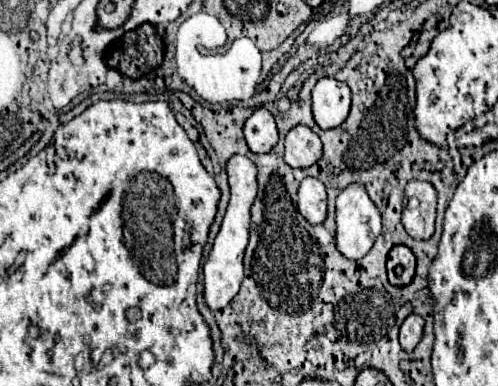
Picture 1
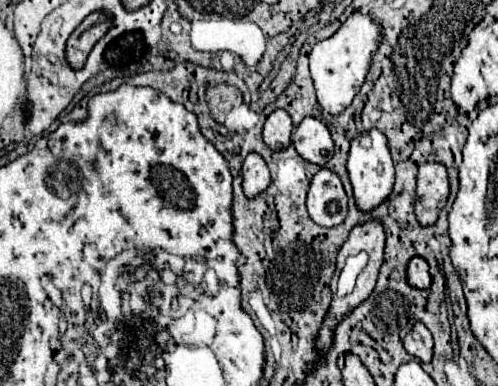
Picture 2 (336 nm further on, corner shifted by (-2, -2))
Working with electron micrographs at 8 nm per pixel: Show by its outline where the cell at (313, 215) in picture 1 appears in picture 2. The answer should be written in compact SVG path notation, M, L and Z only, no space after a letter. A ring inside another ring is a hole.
M322 168L312 178L306 196L306 208L310 218L324 228L338 226L346 218L348 198L340 178L334 172Z

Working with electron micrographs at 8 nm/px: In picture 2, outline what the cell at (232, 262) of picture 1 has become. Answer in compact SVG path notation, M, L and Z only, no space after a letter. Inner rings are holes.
M248 154L242 164L242 190L248 200L260 196L270 184L270 170L260 154Z

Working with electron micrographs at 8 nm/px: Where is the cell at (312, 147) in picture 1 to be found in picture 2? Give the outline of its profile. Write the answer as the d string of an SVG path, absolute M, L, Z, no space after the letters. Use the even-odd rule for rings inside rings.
M304 118L292 132L292 144L296 152L312 164L324 166L334 154L334 142L324 122L316 118Z

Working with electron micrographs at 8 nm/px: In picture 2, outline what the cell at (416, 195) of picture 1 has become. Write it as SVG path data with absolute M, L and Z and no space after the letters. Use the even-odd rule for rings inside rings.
M426 162L418 170L418 188L414 214L422 226L432 226L450 194L446 168L438 162Z

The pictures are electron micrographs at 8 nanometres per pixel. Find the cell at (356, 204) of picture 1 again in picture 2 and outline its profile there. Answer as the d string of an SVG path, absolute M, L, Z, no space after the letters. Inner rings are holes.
M370 130L364 132L360 138L352 140L350 154L348 154L348 176L354 188L356 206L362 212L372 212L390 196L394 186L394 164L384 134L380 134L378 130Z

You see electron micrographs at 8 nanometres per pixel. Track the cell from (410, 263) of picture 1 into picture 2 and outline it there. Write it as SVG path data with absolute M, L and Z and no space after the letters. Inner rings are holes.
M414 256L408 262L408 284L414 288L428 288L432 282L430 274L428 274L428 264L424 258Z

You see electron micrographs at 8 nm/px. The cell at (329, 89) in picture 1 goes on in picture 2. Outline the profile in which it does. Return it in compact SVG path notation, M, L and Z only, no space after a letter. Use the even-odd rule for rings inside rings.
M354 12L342 28L328 40L318 42L310 52L310 72L314 80L314 88L318 94L318 104L330 112L332 116L342 114L358 94L368 66L370 58L376 52L380 42L380 28L370 20L370 16L362 12Z

